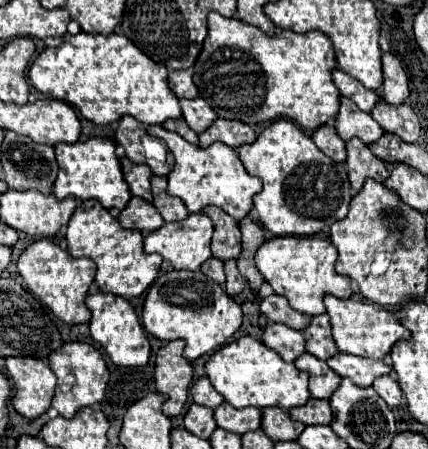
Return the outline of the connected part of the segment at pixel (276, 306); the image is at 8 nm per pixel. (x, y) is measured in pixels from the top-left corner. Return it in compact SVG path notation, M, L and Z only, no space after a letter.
M273 293L269 297L263 297L259 305L261 305L263 317L271 323L283 323L283 325L287 325L291 329L297 329L297 331L305 329L307 323L309 323L309 315L303 315L303 313L291 309L287 299L277 295L277 293Z

